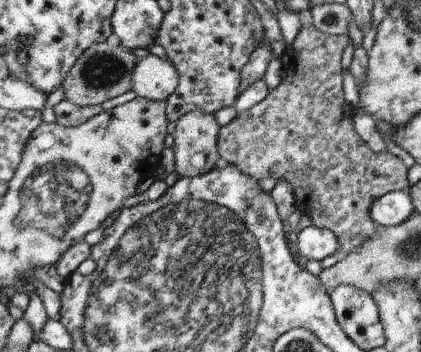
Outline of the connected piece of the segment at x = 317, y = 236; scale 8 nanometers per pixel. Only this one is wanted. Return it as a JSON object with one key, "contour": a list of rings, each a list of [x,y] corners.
{"contour":[[[311,225],[298,234],[297,248],[305,260],[322,261],[340,250],[336,234],[327,227]]]}

